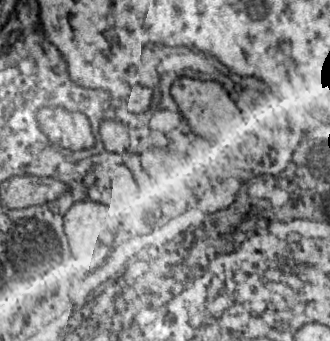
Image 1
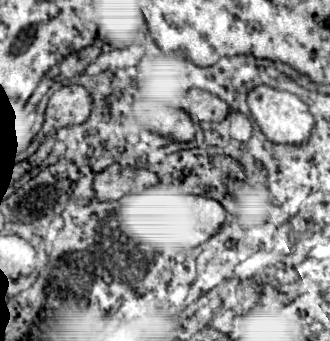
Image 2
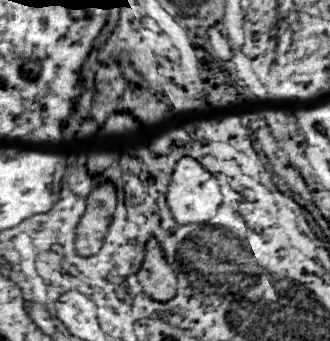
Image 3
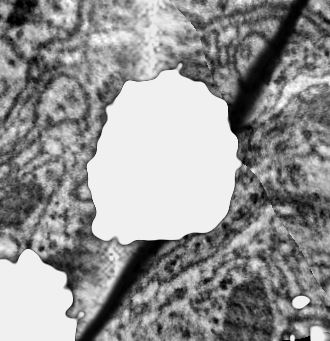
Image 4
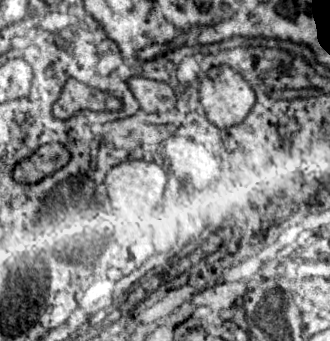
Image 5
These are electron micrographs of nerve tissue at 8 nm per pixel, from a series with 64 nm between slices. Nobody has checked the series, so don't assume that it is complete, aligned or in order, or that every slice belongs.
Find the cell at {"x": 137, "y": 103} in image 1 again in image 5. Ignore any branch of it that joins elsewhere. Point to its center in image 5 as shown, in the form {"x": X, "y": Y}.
{"x": 155, "y": 97}

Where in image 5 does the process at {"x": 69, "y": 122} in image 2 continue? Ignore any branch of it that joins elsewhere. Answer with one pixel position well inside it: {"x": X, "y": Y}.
{"x": 13, "y": 81}

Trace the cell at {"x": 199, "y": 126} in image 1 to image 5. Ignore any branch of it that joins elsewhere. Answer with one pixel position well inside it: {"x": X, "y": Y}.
{"x": 227, "y": 99}

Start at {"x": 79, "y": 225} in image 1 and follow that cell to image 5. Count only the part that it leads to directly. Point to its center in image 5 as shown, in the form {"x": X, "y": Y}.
{"x": 136, "y": 189}

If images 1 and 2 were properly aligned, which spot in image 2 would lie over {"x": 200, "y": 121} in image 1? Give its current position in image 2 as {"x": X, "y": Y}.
{"x": 277, "y": 134}

